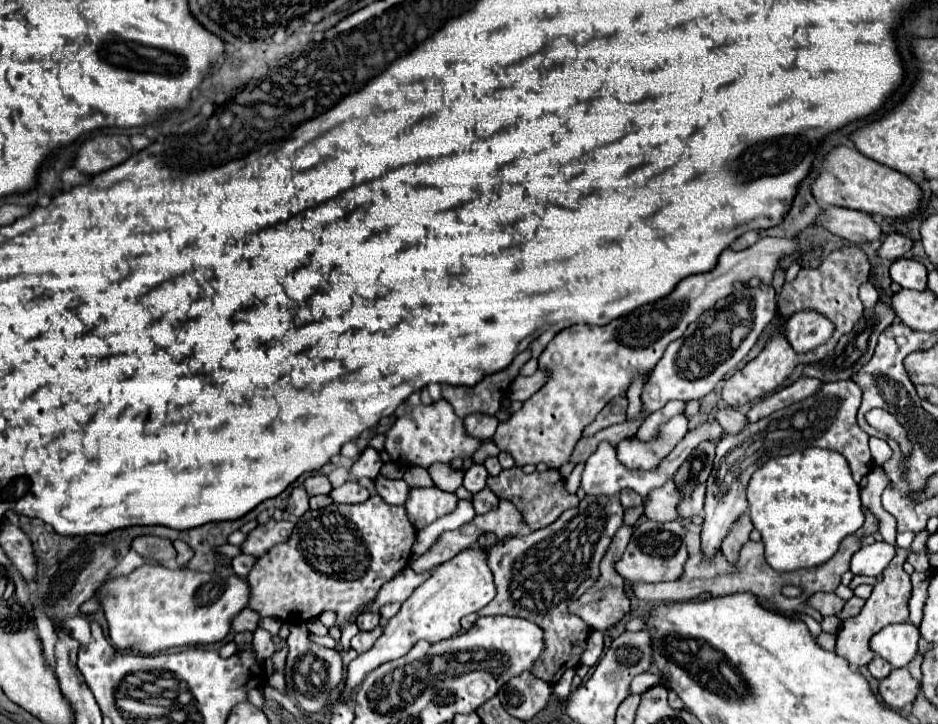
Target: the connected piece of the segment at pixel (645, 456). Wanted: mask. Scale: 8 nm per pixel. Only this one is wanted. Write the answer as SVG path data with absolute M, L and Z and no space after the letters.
M683 415L674 416L661 426L659 435L650 442L642 442L636 436L624 438L622 442L618 442L618 446L616 446L618 458L630 470L636 470L636 468L654 470L672 452L687 431L688 419Z

